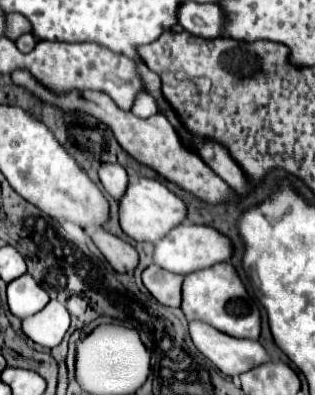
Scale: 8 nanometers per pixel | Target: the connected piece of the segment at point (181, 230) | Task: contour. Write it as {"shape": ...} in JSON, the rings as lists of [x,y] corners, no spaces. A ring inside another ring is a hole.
{"shape":[[[179,223],[177,227],[173,227],[163,239],[153,243],[153,263],[173,271],[173,273],[191,273],[197,269],[205,269],[211,267],[219,261],[227,261],[231,257],[231,243],[227,237],[223,237],[219,231],[205,227],[205,225],[187,225],[187,223]]]}

